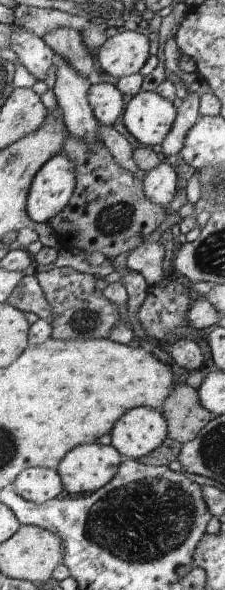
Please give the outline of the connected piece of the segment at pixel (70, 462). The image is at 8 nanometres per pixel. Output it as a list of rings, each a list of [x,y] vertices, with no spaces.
[[[93,442],[76,445],[69,453],[66,453],[59,463],[58,474],[60,475],[64,489],[79,495],[79,493],[91,493],[109,483],[110,479],[117,473],[123,456],[111,445]]]

